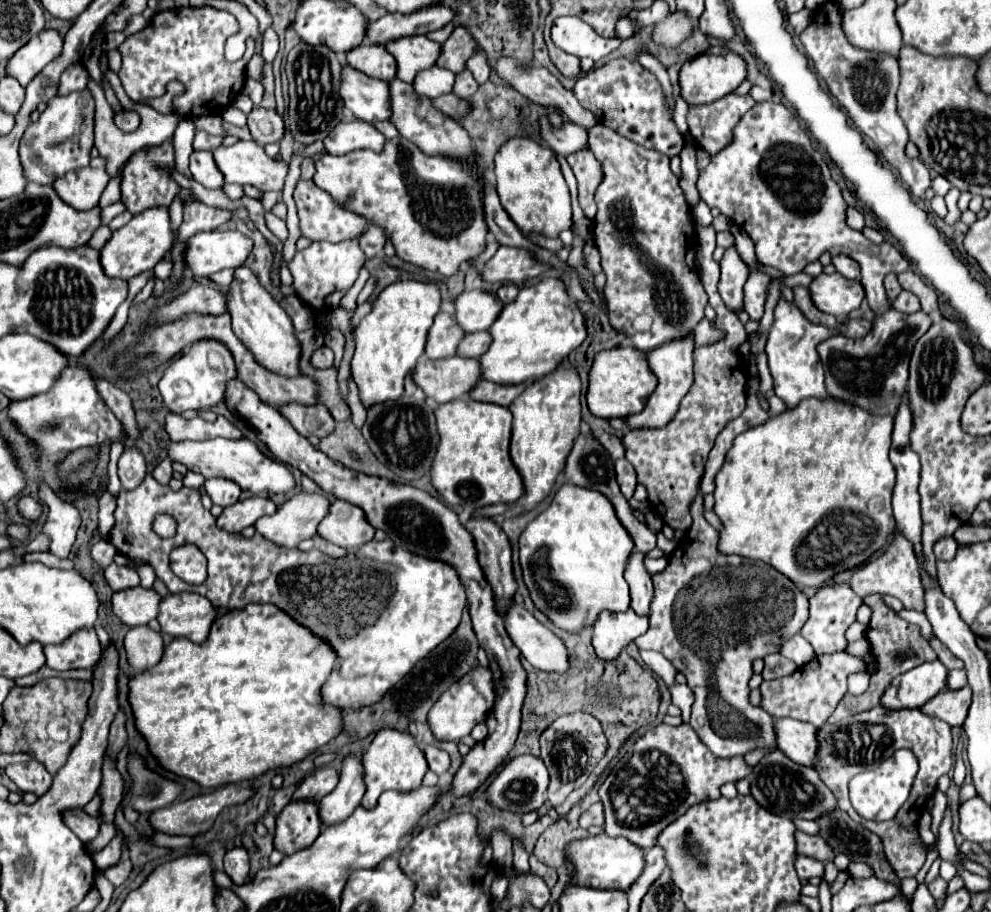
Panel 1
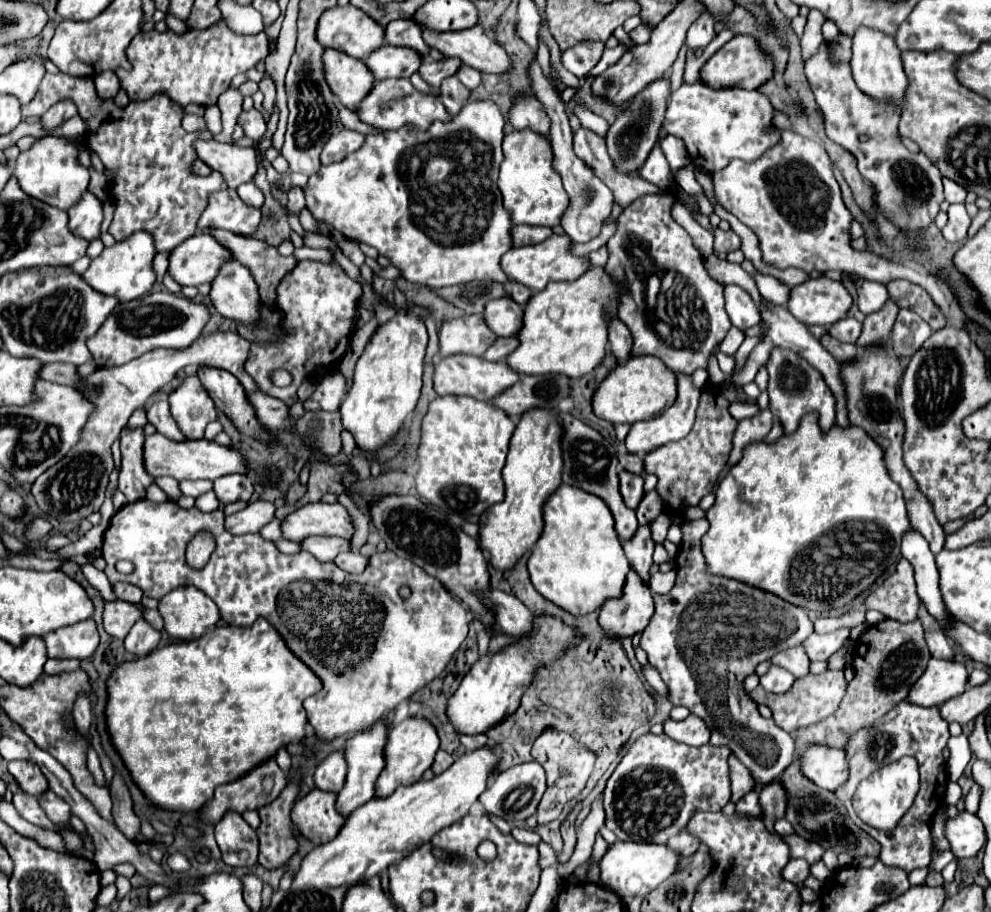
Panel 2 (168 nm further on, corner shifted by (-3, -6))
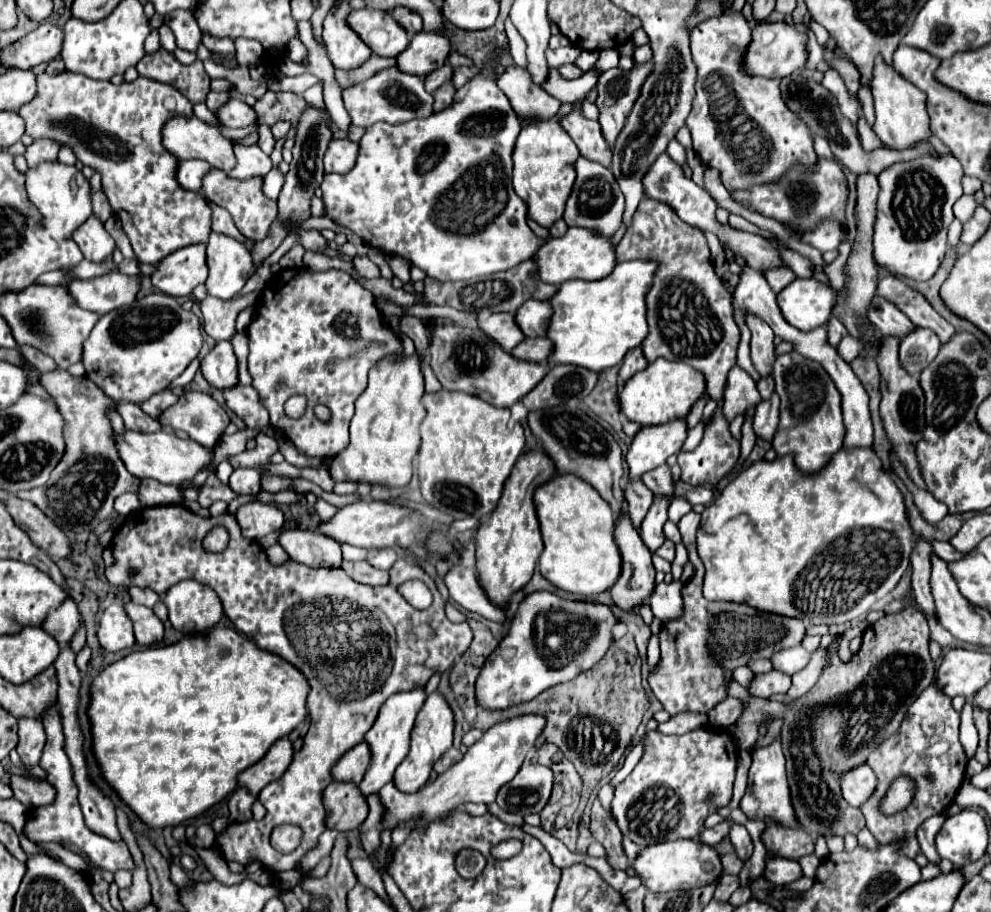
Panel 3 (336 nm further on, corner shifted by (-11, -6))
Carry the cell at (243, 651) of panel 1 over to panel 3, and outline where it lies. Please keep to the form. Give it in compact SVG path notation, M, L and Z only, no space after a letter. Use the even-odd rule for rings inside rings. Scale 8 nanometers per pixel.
M213 628L209 632L203 634L195 634L195 636L185 636L175 644L169 646L161 646L161 648L147 648L147 650L139 650L139 652L131 652L129 656L125 656L123 660L107 666L93 682L91 688L91 706L89 706L89 718L93 724L93 748L95 748L95 756L99 760L103 778L119 792L121 800L151 828L165 828L165 826L177 826L185 820L197 818L203 812L207 812L211 806L219 804L221 800L227 798L229 792L235 790L235 780L237 774L243 772L245 768L253 766L255 762L259 762L265 752L271 748L271 744L279 738L285 738L291 730L295 730L307 716L307 708L305 708L305 700L309 694L309 686L307 680L303 678L303 674L299 670L295 670L295 666L291 666L287 660L279 658L277 654L271 654L267 650L261 650L259 646L255 646L255 642L247 640L247 636L243 636L237 630L231 628Z

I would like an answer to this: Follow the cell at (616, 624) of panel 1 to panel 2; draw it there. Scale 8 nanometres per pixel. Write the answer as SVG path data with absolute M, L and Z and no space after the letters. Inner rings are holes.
M631 568L623 586L623 594L619 598L609 598L603 602L601 606L601 614L599 614L599 624L605 630L615 632L615 636L633 636L635 632L643 632L647 626L647 620L651 618L651 610L653 610L653 594L649 590L649 586L641 580L639 574L635 574L635 570Z

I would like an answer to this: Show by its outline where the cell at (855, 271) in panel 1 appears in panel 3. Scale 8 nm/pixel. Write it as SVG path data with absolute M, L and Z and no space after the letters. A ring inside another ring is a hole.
M879 294L871 300L867 318L875 324L877 330L881 330L883 336L903 338L913 330L911 320L897 306L891 306L891 302L887 302L887 298L879 298Z

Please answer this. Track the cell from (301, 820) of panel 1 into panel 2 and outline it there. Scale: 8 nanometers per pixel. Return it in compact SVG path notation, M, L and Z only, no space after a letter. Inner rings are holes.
M313 788L307 796L299 798L293 806L291 818L299 826L299 832L315 844L329 842L339 834L345 816L335 808L337 794Z

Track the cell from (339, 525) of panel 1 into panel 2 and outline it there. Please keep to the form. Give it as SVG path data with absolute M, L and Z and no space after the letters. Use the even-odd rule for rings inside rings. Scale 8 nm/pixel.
M309 536L301 540L301 550L313 554L319 562L333 562L339 552L349 550L349 540L331 536Z

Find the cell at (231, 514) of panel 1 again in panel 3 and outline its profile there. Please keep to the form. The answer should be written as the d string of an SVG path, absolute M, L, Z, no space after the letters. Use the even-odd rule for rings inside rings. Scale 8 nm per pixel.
M249 502L239 506L237 522L245 538L259 540L283 526L283 512L273 504Z

